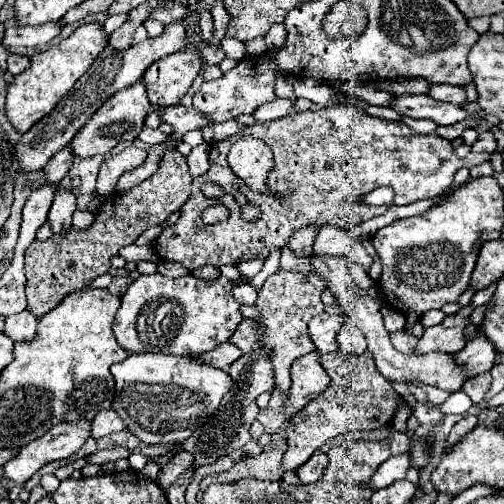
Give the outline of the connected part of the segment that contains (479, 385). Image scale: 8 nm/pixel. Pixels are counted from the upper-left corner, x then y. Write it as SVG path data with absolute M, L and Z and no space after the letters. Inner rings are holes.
M487 372L487 374L479 374L475 378L469 378L463 384L463 392L473 400L473 404L479 404L479 402L483 402L489 386L491 386L491 374Z

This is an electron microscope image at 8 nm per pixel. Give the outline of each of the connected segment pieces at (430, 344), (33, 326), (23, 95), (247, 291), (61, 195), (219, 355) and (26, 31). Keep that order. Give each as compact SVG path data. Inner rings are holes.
M473 306L461 308L457 314L445 316L445 320L437 326L425 328L423 338L417 342L417 354L429 354L429 352L449 352L455 354L465 348L465 328L471 324L469 316L473 312Z
M23 310L15 316L9 316L5 320L5 328L3 328L5 336L9 336L13 342L29 342L35 338L35 332L37 332L37 318Z
M91 22L79 26L69 38L59 42L57 46L51 46L49 50L41 50L31 58L31 64L25 72L17 74L7 90L7 118L17 128L17 132L27 132L35 122L39 122L43 116L47 116L57 102L73 88L73 84L91 68L93 60L101 54L101 50L107 46L107 34L103 30L103 24Z
M235 284L233 286L233 296L241 304L253 304L257 300L257 290L251 284Z
M55 184L55 200L53 200L53 206L49 210L49 224L51 224L51 230L53 234L61 234L65 232L67 228L71 228L71 216L77 208L75 204L75 196L71 190L63 188L61 184Z
M223 342L223 344L217 346L215 350L205 352L205 354L201 354L199 358L201 358L203 362L215 366L215 368L229 370L229 366L231 366L239 356L241 356L241 352L239 352L239 348L235 348L235 344L231 344L231 342Z
M49 22L49 24L41 24L41 26L13 26L7 28L1 40L1 46L11 48L11 46L39 46L45 48L51 38L55 38L59 34L59 30L63 28L61 22Z

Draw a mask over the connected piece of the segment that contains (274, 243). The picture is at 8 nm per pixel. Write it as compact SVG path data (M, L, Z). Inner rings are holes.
M348 104L327 106L327 108L321 108L319 112L307 110L307 112L291 114L291 116L273 120L273 122L259 122L259 124L253 124L249 128L243 128L239 134L233 134L227 140L211 144L209 170L205 174L193 178L191 196L183 204L179 220L173 226L165 228L159 234L159 238L155 240L155 254L161 260L179 262L179 264L183 264L189 270L197 270L197 268L207 266L207 264L213 264L213 266L233 264L235 266L235 264L251 260L251 258L259 258L259 256L267 258L273 250L287 246L289 236L295 230L299 230L299 228L305 228L305 226L311 226L311 224L317 224L317 226L331 224L331 226L349 230L355 224L361 224L361 222L365 222L369 218L375 218L375 216L383 214L383 208L375 208L375 206L363 204L363 196L369 194L373 188L391 186L395 190L395 202L393 204L399 204L399 206L411 204L411 202L417 202L417 200L423 200L423 198L435 198L435 196L443 194L453 184L453 176L455 176L455 172L459 168L463 168L463 166L471 168L471 166L479 164L479 158L473 154L471 158L463 158L461 160L461 158L457 158L453 154L451 142L439 138L435 132L431 135L417 136L409 126L403 124L403 121L389 121L377 118ZM243 134L253 134L253 136L261 138L271 148L271 152L275 156L275 166L273 166L271 176L269 176L269 190L273 190L279 196L279 200L271 198L267 194L259 194L259 192L249 190L247 184L231 172L231 168L227 164L227 152L229 152L231 144L235 144ZM205 182L219 184L225 190L225 196L219 198L217 202L207 200L201 194L201 186ZM235 188L241 188L245 198L249 202L255 202L261 208L261 218L257 222L249 224L249 222L245 222L241 218L239 204L235 202L235 192L233 192ZM219 202L229 210L229 218L223 224L205 224L201 220L205 208L211 206L211 204L219 204Z

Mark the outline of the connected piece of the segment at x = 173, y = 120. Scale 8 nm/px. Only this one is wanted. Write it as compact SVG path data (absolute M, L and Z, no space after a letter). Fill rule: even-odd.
M167 106L163 108L163 122L173 126L173 134L171 140L181 141L183 134L189 130L201 130L203 126L211 124L211 120L207 120L207 116L203 116L199 110L195 110L193 106Z

